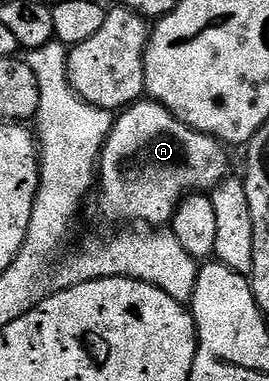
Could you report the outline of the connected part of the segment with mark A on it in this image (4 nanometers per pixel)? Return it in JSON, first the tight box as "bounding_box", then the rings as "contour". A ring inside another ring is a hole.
{"bounding_box":[93,101,229,225],"contour":[[[140,101],[120,110],[112,122],[107,140],[103,142],[103,154],[97,168],[97,190],[93,203],[115,225],[167,225],[175,216],[179,202],[188,193],[210,193],[229,175],[227,170],[228,148],[212,135],[195,131],[189,125],[177,121],[169,109],[154,101]]]}

